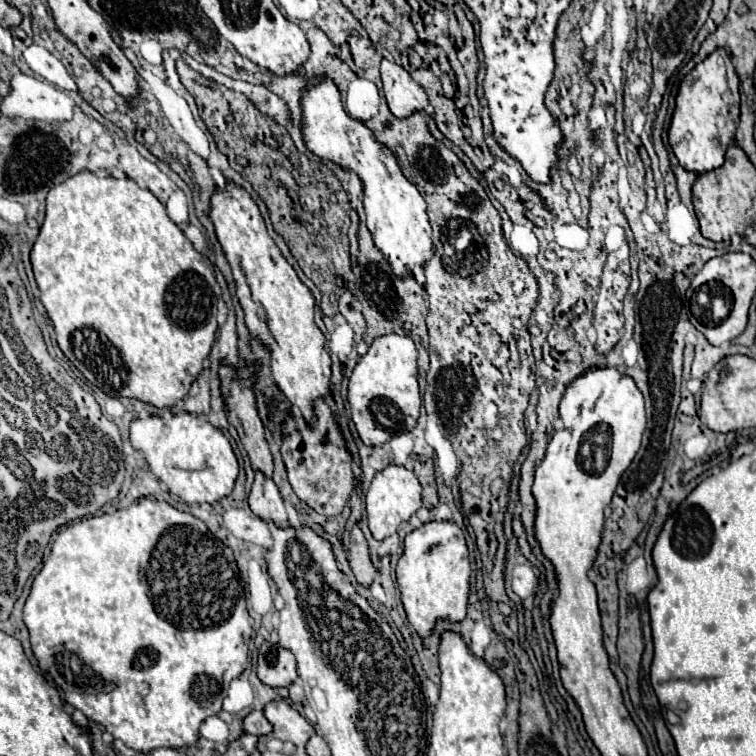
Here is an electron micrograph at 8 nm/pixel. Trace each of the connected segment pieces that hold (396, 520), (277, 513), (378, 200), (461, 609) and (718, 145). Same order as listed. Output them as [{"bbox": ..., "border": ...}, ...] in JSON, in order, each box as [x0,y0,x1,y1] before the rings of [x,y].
[{"bbox":[365,464,421,540],"border":[[[391,464],[381,472],[377,472],[375,478],[371,480],[371,486],[365,494],[365,504],[367,504],[367,522],[373,538],[385,540],[387,536],[395,534],[399,524],[407,522],[421,508],[421,484],[411,470]]]},{"bbox":[249,472,289,526],"border":[[[255,472],[255,482],[249,494],[249,508],[253,514],[259,514],[265,522],[273,522],[275,526],[289,526],[283,498],[273,480],[265,478],[261,472]]]},{"bbox":[303,80,433,278],"border":[[[331,80],[319,82],[303,98],[303,138],[307,148],[325,160],[337,162],[339,166],[355,172],[363,184],[363,206],[367,214],[367,228],[373,236],[375,246],[381,250],[383,258],[391,264],[395,276],[407,278],[415,268],[423,268],[433,258],[431,242],[431,224],[425,212],[425,200],[419,190],[403,176],[395,156],[385,150],[375,138],[373,132],[351,118],[341,104],[341,94]]]},{"bbox":[395,522,471,638],"border":[[[429,522],[409,532],[405,536],[405,552],[395,572],[407,620],[421,638],[429,638],[439,620],[465,620],[471,564],[465,536],[459,526],[453,522]]]},{"bbox":[669,48,739,174],"border":[[[717,48],[697,64],[679,84],[675,112],[669,126],[669,144],[679,164],[695,174],[715,170],[723,164],[725,150],[739,122],[739,76],[731,56]]]}]

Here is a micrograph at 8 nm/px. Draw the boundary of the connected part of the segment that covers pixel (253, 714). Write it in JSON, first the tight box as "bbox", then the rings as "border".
{"bbox":[243,710,271,736],"border":[[[251,710],[245,718],[243,718],[243,730],[245,732],[253,732],[255,736],[263,736],[271,732],[271,724],[267,722],[267,718],[263,716],[261,710]]]}

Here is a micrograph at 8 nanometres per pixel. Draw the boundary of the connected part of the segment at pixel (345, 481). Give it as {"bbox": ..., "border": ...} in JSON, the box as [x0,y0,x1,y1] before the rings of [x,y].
{"bbox":[281,400,353,514],"border":[[[325,400],[313,402],[313,418],[305,428],[299,428],[283,438],[281,456],[287,468],[289,484],[299,500],[319,514],[341,514],[349,494],[353,492],[353,460]]]}

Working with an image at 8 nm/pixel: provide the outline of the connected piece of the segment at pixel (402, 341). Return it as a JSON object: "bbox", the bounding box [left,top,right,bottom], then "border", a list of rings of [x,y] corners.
{"bbox":[347,336,421,446],"border":[[[379,336],[369,346],[367,354],[361,356],[349,380],[347,400],[351,404],[351,420],[367,446],[381,446],[393,436],[415,428],[421,410],[417,378],[417,348],[409,336]]]}

